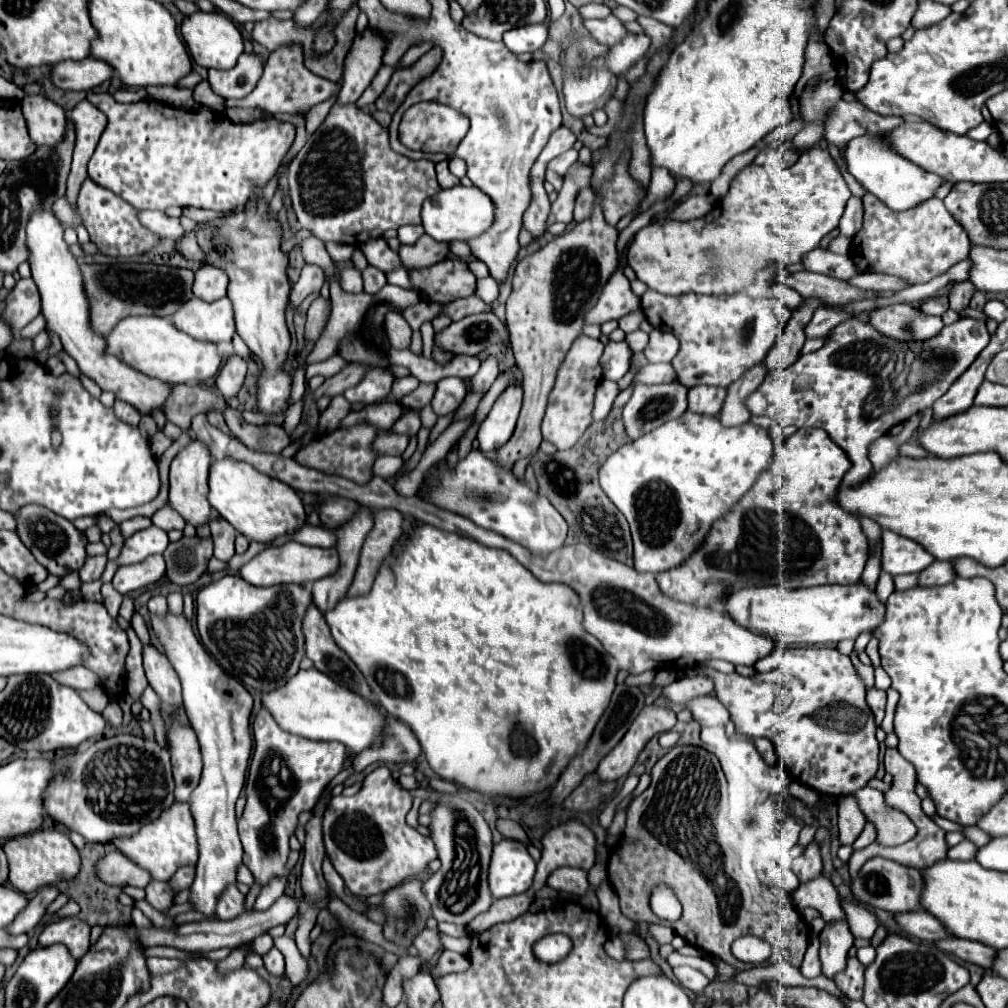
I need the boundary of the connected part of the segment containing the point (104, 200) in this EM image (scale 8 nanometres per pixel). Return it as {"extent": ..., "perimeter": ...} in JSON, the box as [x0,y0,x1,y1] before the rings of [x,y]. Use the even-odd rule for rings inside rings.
{"extent":[77,178,159,256],"perimeter":[[[89,178],[81,186],[77,208],[79,208],[79,216],[83,220],[83,226],[89,232],[91,242],[105,256],[137,256],[137,254],[149,252],[159,242],[159,238],[153,232],[149,232],[147,228],[141,226],[141,222],[137,220],[137,210],[131,204],[121,200],[111,190],[97,186]]]}

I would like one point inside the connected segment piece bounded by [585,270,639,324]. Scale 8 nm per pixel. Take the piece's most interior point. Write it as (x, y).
(616, 300)

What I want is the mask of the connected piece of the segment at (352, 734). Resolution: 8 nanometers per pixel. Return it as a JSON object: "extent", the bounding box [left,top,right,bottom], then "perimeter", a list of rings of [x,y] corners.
{"extent":[261,668,385,754],"perimeter":[[[317,668],[299,670],[297,676],[289,680],[289,684],[283,684],[273,692],[261,694],[261,704],[287,732],[309,740],[337,740],[345,744],[353,754],[359,754],[373,744],[379,744],[381,730],[385,726],[385,718],[375,706],[365,702],[361,696],[349,692],[347,688],[335,684]]]}

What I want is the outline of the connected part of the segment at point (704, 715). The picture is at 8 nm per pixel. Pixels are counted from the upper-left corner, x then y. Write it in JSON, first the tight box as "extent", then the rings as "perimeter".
{"extent":[687,696,729,726],"perimeter":[[[715,696],[695,698],[687,708],[693,712],[693,720],[701,726],[725,726],[729,722],[727,708],[723,708]]]}

